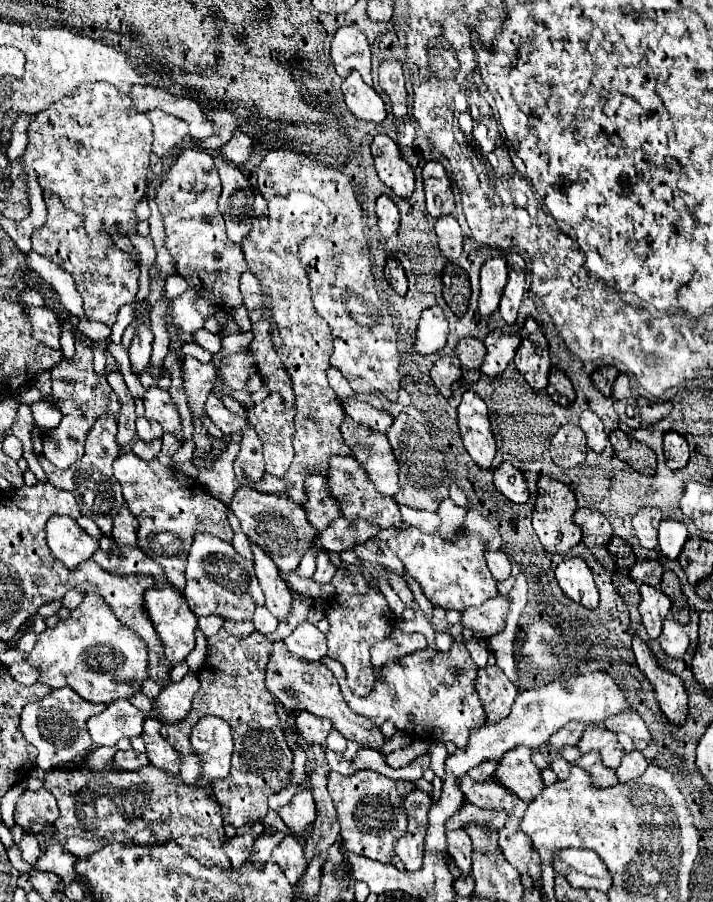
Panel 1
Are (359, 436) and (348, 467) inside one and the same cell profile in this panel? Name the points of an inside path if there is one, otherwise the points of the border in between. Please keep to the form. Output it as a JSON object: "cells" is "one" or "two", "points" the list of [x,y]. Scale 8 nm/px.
{"cells":"two","points":[[351,455],[358,461],[360,468],[363,468],[364,472],[368,473],[370,480],[372,480],[380,494],[394,497]]}

